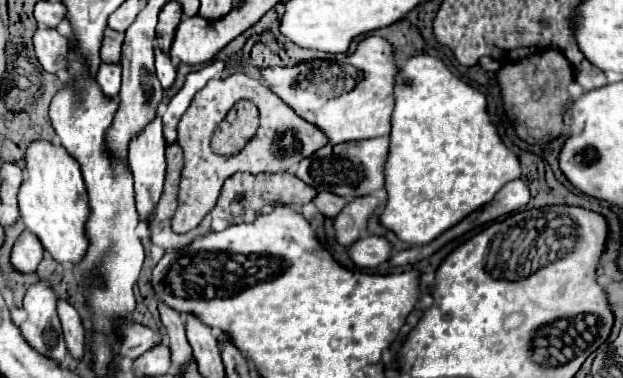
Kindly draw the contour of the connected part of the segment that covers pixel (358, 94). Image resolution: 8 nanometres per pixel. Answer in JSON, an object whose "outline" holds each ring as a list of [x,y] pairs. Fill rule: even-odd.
{"outline":[[[366,37],[348,57],[278,67],[278,97],[302,119],[318,125],[330,143],[382,137],[390,133],[398,69],[392,43],[382,37]]]}

